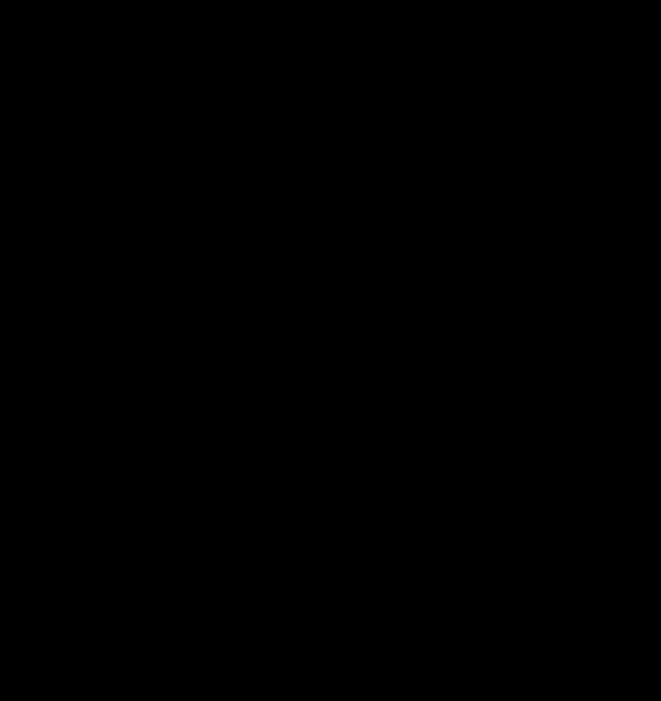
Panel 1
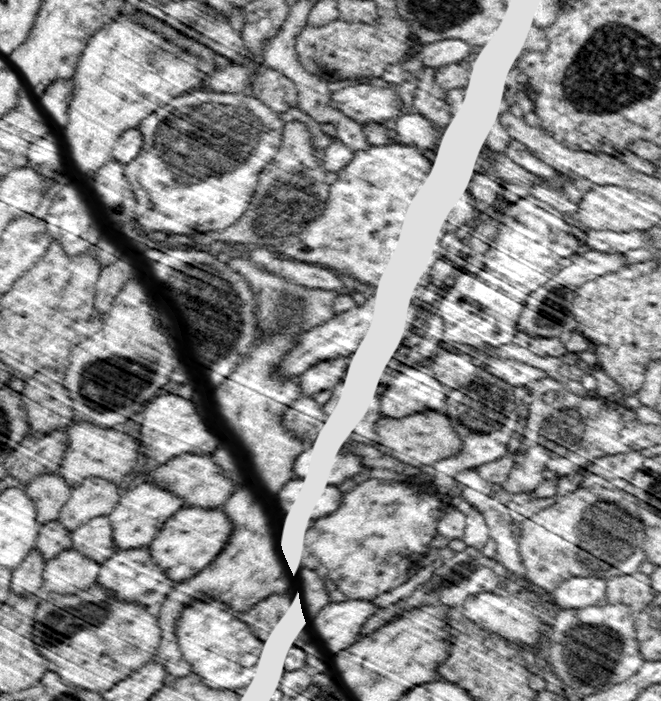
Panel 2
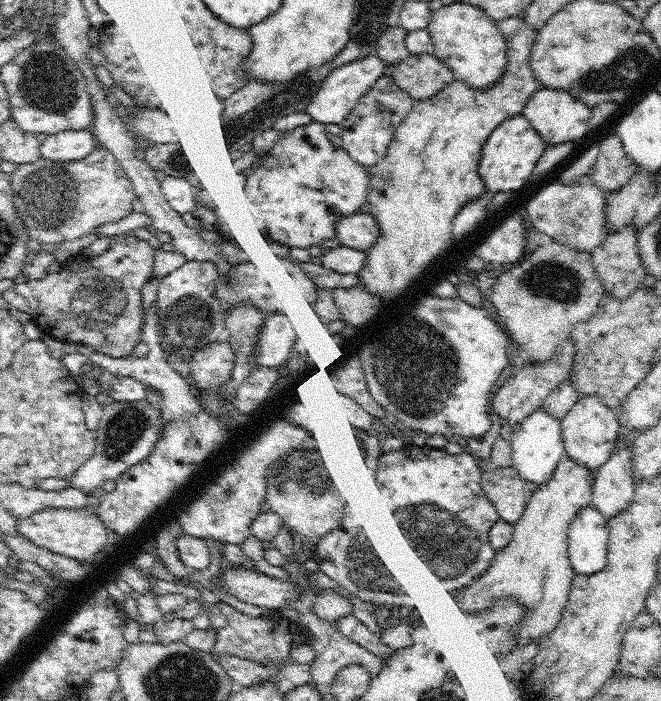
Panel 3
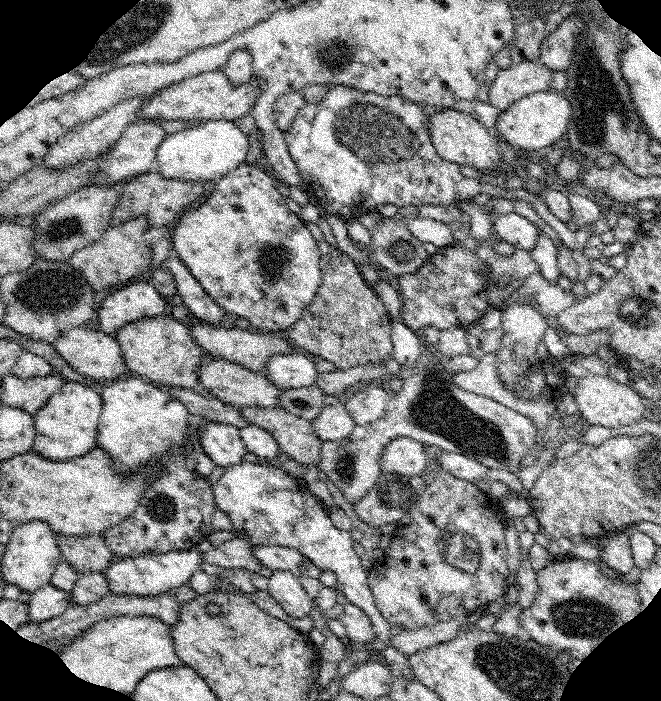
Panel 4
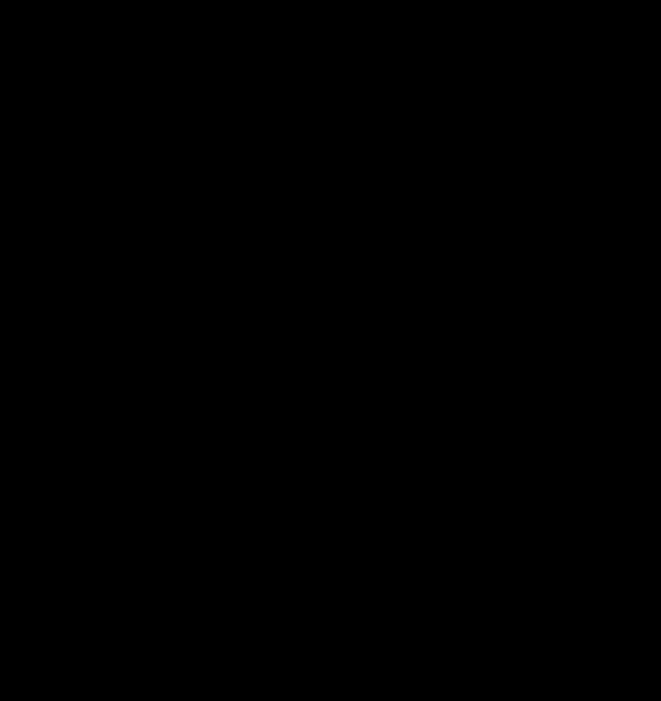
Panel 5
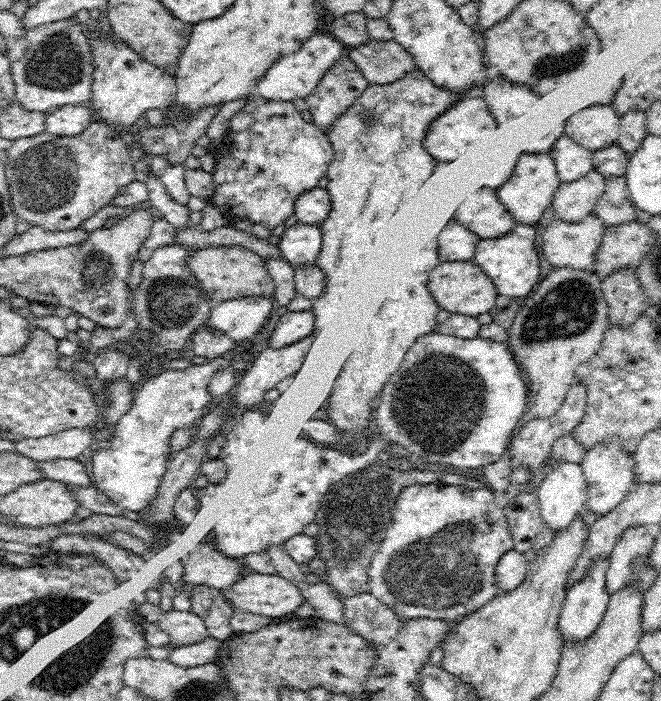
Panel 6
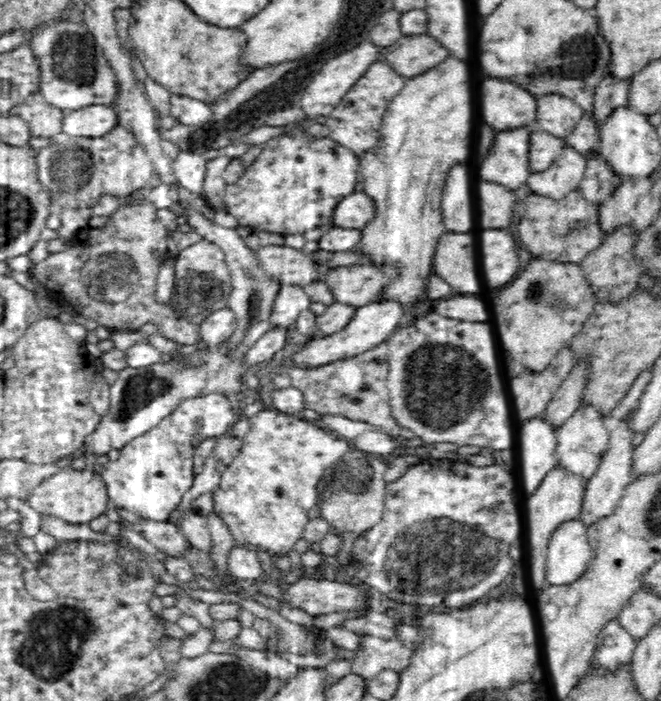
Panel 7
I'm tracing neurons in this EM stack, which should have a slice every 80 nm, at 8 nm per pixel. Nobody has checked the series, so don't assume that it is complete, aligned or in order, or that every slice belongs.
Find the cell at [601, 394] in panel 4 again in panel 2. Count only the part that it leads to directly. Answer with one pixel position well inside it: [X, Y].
[617, 208]

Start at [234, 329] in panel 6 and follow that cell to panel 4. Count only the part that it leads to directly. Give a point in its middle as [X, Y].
[333, 422]

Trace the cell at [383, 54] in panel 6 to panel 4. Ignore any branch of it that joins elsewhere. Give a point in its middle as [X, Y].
[89, 553]

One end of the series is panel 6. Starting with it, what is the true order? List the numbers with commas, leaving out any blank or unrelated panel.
6, 2, 3, 7, 4

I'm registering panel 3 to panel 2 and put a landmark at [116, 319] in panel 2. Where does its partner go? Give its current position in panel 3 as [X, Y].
[547, 343]

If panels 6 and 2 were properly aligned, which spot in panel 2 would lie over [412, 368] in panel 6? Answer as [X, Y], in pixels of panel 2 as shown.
[225, 353]

